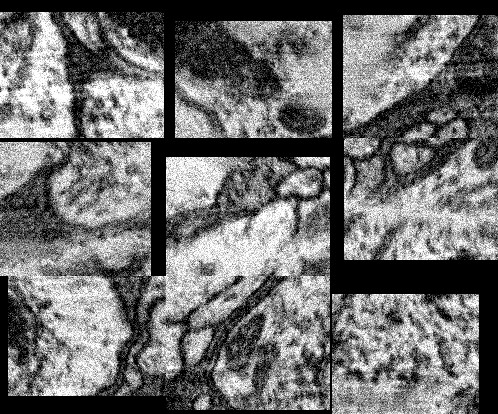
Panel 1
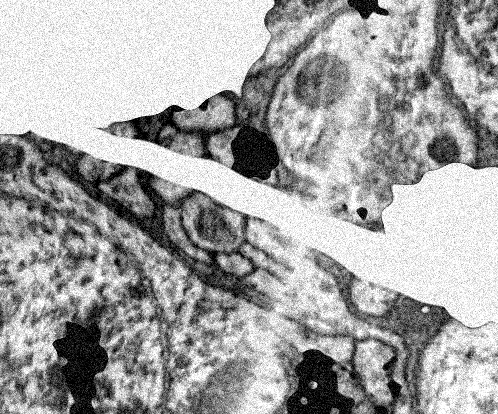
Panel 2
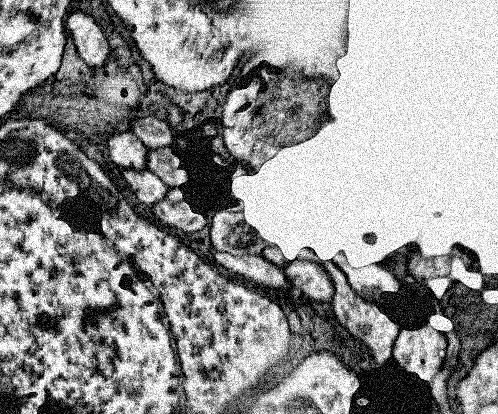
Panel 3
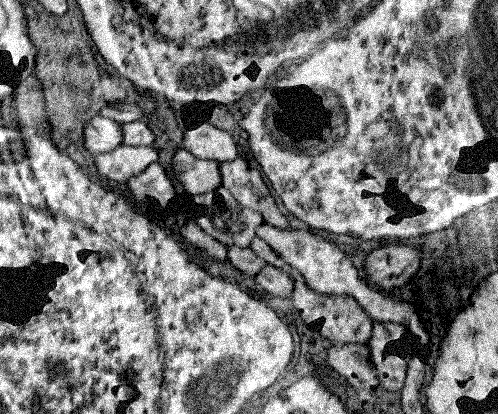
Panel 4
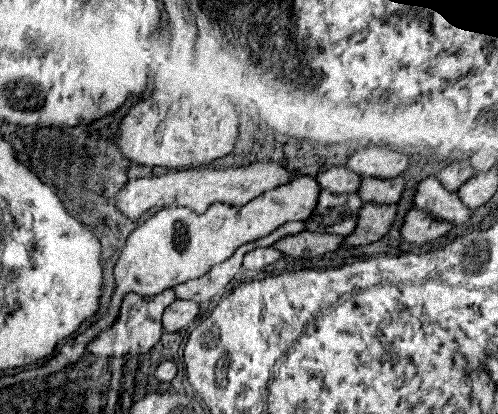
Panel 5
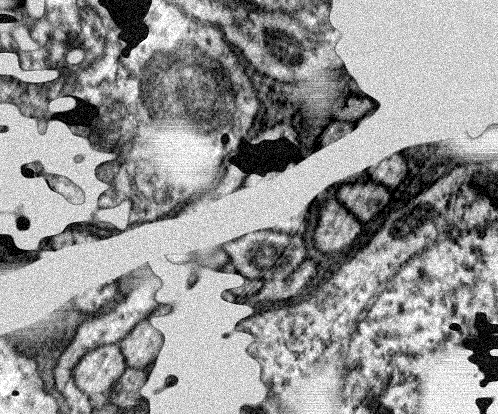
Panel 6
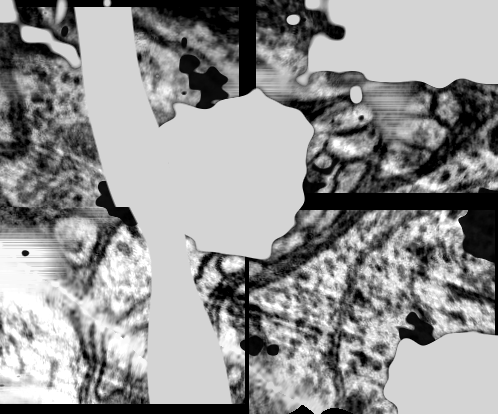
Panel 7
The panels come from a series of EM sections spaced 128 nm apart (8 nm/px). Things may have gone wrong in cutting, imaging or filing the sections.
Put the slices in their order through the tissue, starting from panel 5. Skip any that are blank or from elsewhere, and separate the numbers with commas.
5, 1, 7, 2, 4, 6, 3

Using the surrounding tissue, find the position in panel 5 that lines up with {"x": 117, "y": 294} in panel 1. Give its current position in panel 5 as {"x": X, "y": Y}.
{"x": 84, "y": 263}

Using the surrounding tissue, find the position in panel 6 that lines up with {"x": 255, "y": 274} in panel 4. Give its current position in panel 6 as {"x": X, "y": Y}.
{"x": 247, "y": 296}

